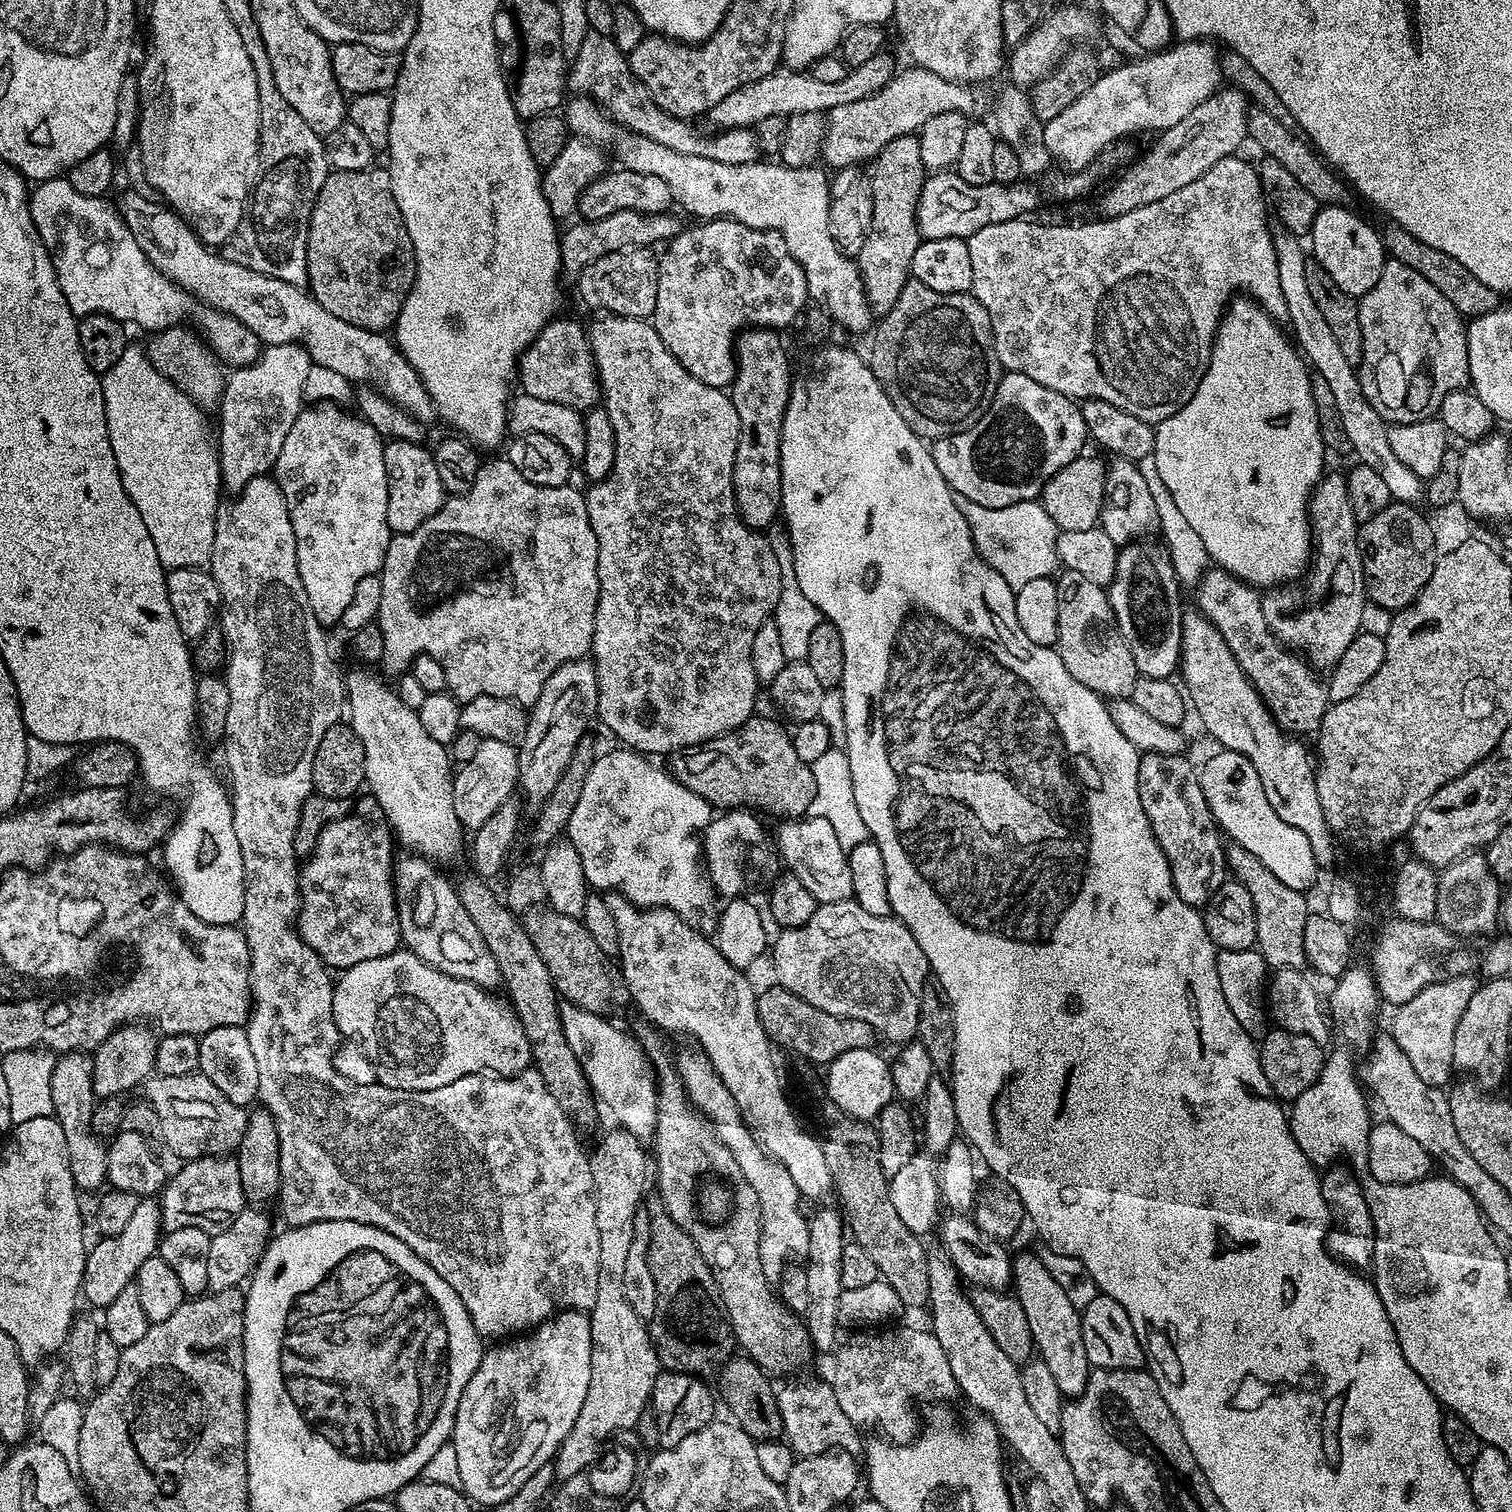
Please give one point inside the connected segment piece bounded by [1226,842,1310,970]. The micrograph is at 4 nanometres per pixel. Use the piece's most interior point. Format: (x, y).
(1281, 912)

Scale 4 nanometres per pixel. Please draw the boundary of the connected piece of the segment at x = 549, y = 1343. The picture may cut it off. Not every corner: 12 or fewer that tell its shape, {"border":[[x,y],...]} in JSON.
{"border":[[564,1310],[481,1355],[450,1443],[477,1505],[570,1434],[591,1319]]}

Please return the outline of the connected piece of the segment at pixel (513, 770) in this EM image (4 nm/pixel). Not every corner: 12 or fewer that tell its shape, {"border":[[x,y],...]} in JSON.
{"border":[[481,739],[452,781],[461,827],[482,826],[516,786],[519,753]]}

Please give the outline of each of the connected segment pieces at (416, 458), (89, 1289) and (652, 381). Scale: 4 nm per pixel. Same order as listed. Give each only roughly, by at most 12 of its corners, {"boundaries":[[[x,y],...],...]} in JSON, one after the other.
{"boundaries":[[[414,440],[384,445],[386,518],[412,532],[444,505],[431,451]],[[142,1202],[119,1238],[87,1249],[83,1299],[108,1307],[157,1255],[160,1210]],[[647,319],[587,333],[596,711],[640,754],[753,719],[782,590],[738,410]]]}

